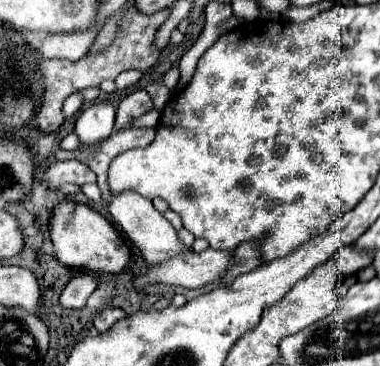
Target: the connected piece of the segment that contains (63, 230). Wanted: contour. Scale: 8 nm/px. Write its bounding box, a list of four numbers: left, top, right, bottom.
[48,199,130,273]

